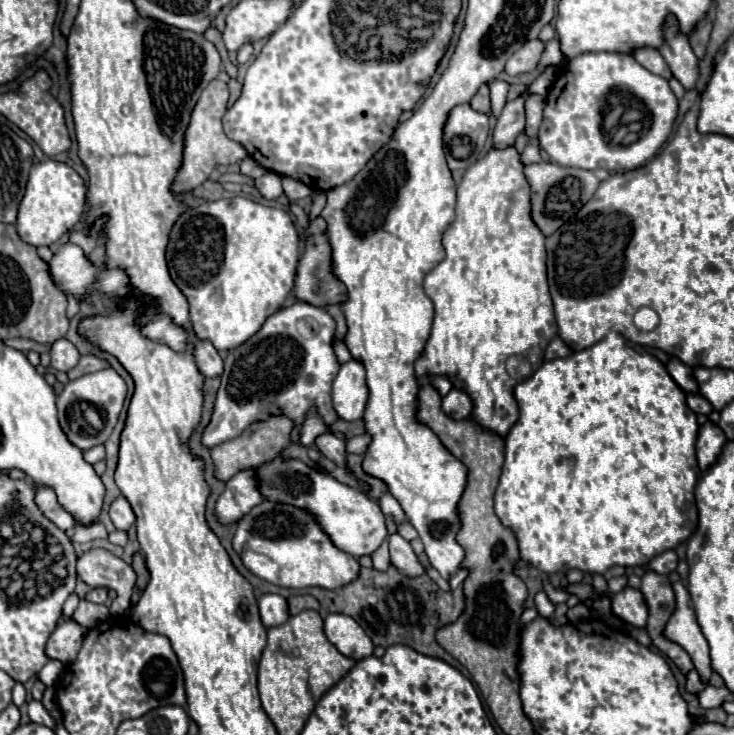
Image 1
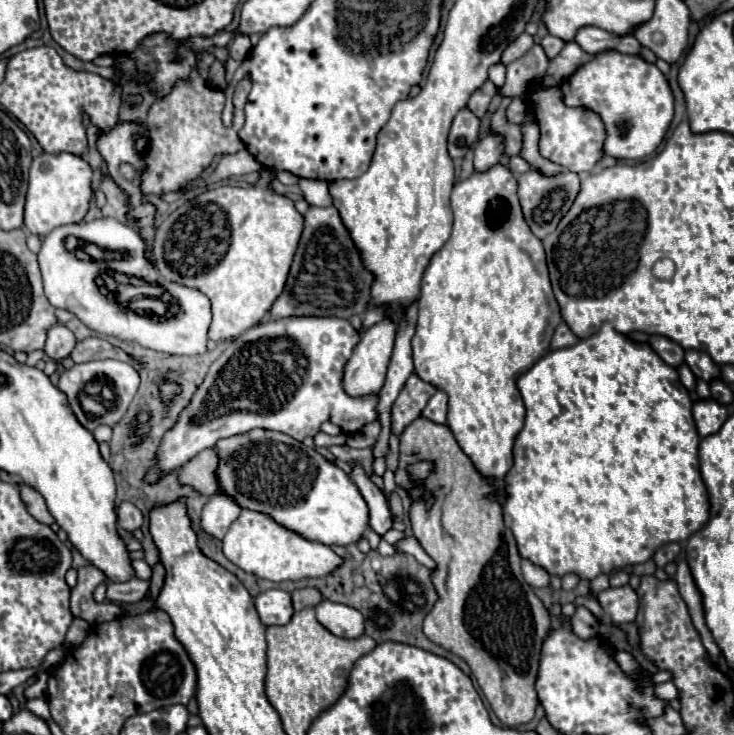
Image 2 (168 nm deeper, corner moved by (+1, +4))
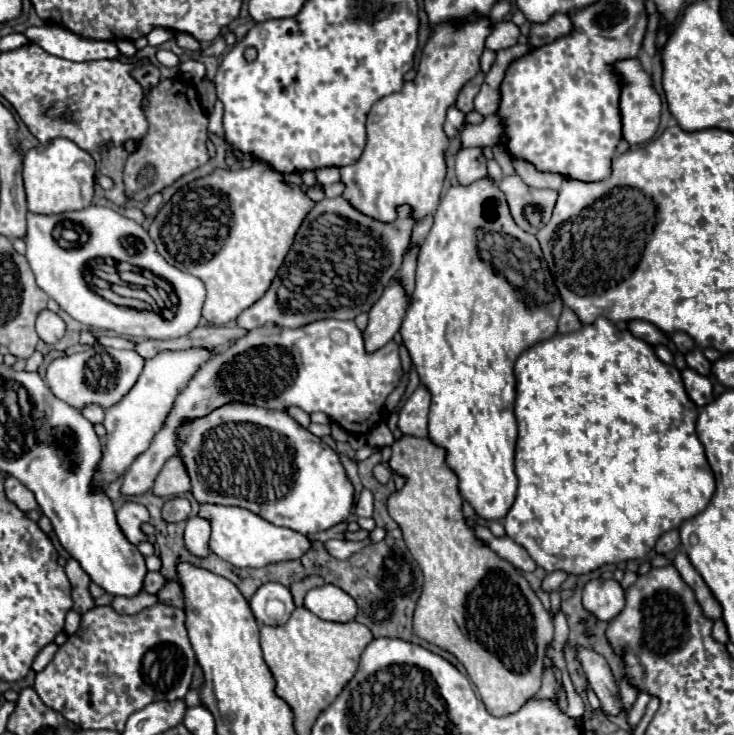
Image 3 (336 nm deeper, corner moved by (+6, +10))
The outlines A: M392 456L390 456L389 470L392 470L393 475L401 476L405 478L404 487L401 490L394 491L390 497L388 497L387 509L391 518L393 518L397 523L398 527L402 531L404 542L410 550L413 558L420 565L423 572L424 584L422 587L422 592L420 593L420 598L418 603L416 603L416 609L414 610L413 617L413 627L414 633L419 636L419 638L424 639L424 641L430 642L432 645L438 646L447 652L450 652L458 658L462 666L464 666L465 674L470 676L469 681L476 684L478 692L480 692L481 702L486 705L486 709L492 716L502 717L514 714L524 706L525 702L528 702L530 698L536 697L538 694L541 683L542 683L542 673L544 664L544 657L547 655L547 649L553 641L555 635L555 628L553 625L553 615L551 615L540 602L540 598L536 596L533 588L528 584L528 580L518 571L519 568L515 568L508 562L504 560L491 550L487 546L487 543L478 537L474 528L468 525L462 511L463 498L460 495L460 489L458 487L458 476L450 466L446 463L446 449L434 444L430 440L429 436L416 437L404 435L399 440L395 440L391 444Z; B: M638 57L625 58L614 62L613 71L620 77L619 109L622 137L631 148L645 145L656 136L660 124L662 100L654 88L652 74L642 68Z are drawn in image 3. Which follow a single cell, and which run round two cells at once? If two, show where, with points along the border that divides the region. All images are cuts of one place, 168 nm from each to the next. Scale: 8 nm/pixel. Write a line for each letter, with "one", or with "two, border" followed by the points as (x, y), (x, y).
A: one
B: one

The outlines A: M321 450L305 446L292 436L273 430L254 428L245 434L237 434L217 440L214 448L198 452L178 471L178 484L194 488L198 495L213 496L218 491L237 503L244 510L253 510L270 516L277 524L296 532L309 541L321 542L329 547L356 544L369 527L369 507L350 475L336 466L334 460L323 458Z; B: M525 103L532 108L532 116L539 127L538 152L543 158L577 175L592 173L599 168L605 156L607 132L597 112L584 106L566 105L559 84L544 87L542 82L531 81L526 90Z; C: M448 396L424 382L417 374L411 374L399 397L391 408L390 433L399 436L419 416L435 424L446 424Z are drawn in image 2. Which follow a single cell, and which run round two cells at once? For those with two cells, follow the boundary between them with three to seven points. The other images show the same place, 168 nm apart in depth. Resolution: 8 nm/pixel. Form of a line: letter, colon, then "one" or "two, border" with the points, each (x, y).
A: two, border (214, 448), (217, 459), (214, 473), (218, 490)
B: one
C: two, border (436, 390), (428, 398), (420, 412), (421, 415)

